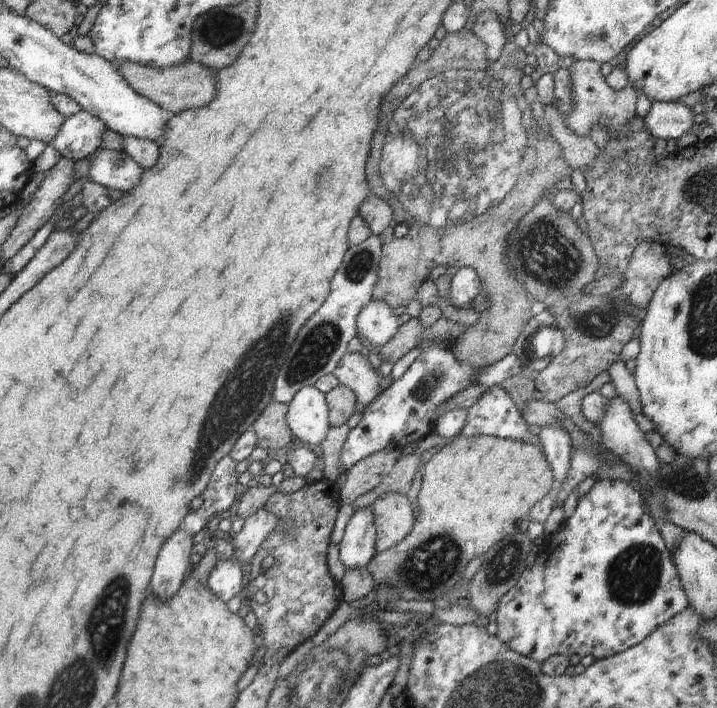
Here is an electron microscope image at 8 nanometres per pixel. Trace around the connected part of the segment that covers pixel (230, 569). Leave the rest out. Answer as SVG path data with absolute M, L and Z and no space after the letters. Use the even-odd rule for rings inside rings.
M234 558L219 559L207 578L208 588L225 603L242 592L241 564Z

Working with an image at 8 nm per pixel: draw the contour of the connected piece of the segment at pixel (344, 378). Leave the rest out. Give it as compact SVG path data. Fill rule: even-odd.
M344 353L333 375L340 385L346 385L356 395L357 402L369 405L392 380L380 376L368 361L368 357L357 353Z

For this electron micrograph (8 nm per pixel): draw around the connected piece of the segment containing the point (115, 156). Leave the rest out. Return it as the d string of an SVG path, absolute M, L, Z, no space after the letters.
M102 148L90 158L89 176L95 183L123 193L140 184L143 168L126 151Z

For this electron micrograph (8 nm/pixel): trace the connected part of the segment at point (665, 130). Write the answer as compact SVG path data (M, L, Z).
M653 102L651 109L644 118L647 129L651 136L664 138L680 138L684 134L688 134L695 130L695 125L692 123L694 112L689 106L683 105L680 102L663 103Z

